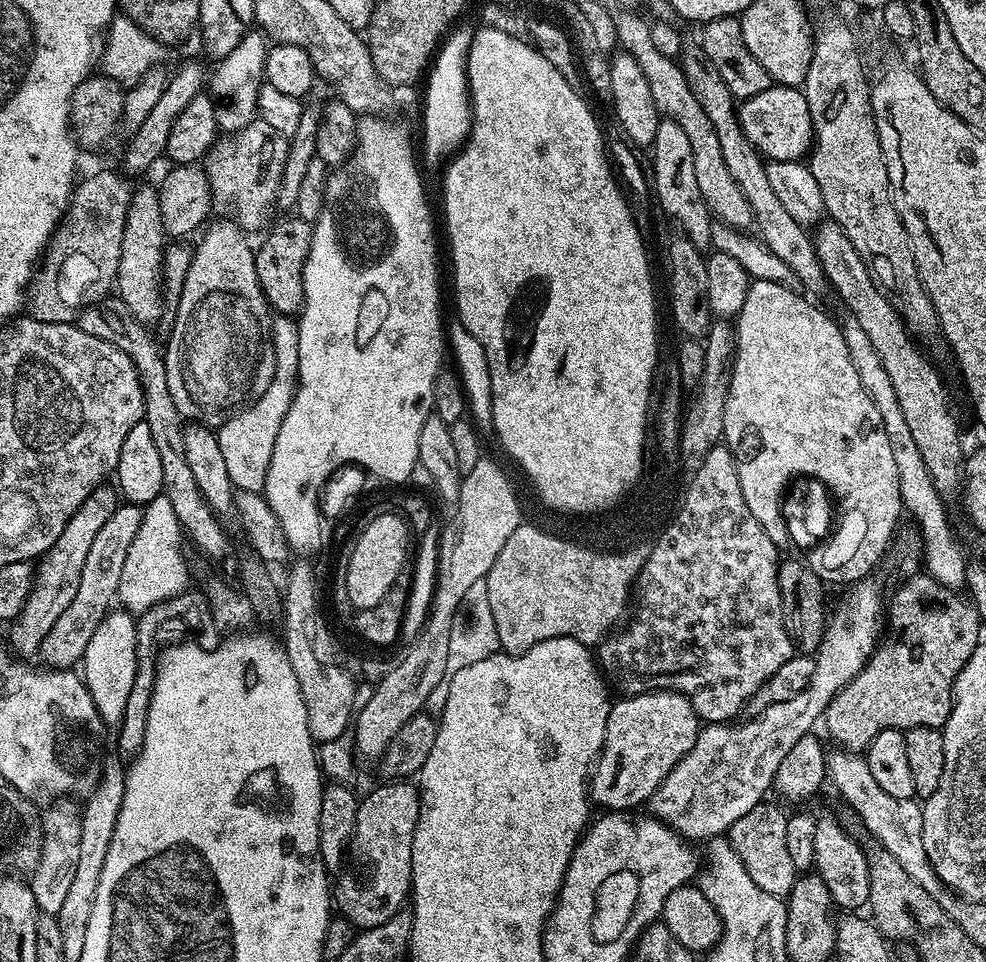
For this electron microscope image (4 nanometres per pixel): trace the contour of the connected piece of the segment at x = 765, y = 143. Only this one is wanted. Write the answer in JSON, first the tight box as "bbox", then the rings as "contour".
{"bbox":[738,84,813,162],"contour":[[[776,84],[771,88],[762,90],[762,94],[754,94],[749,100],[745,100],[739,105],[738,115],[746,138],[760,153],[761,157],[768,160],[794,160],[800,162],[809,155],[813,142],[812,119],[810,118],[810,106],[806,106],[806,98],[799,87]]]}

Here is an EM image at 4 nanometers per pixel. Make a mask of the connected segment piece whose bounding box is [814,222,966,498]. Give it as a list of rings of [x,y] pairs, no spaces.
[[[828,222],[818,231],[820,232],[814,236],[814,247],[825,281],[830,288],[832,284],[833,290],[840,295],[841,302],[848,307],[845,308],[847,315],[856,319],[856,324],[862,326],[862,331],[870,337],[874,350],[878,350],[878,358],[882,358],[882,366],[886,366],[886,374],[890,374],[894,394],[898,394],[902,418],[906,418],[914,443],[918,446],[922,459],[926,461],[926,470],[930,470],[930,478],[934,478],[934,486],[945,498],[951,498],[955,492],[957,495],[964,483],[966,448],[960,445],[960,430],[952,418],[948,394],[944,390],[939,370],[914,348],[915,341],[910,339],[904,320],[870,278],[866,262],[862,262],[858,250],[854,250],[854,242],[846,238],[842,226]]]

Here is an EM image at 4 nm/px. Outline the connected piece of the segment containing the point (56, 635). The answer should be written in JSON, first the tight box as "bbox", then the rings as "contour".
{"bbox":[39,502,143,670],"contour":[[[126,502],[117,505],[109,521],[98,530],[97,537],[93,539],[93,545],[86,554],[78,591],[74,594],[70,606],[66,606],[66,610],[58,618],[58,622],[54,622],[54,627],[50,629],[50,634],[46,634],[40,647],[39,659],[44,659],[43,663],[47,667],[68,670],[83,661],[86,646],[90,644],[90,638],[94,638],[94,630],[98,630],[98,626],[108,617],[108,613],[113,611],[123,563],[126,562],[126,554],[129,553],[134,535],[141,526],[142,516],[143,509],[139,505]]]}

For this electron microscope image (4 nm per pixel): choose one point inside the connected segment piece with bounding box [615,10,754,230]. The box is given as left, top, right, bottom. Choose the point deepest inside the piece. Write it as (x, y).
(675, 98)

